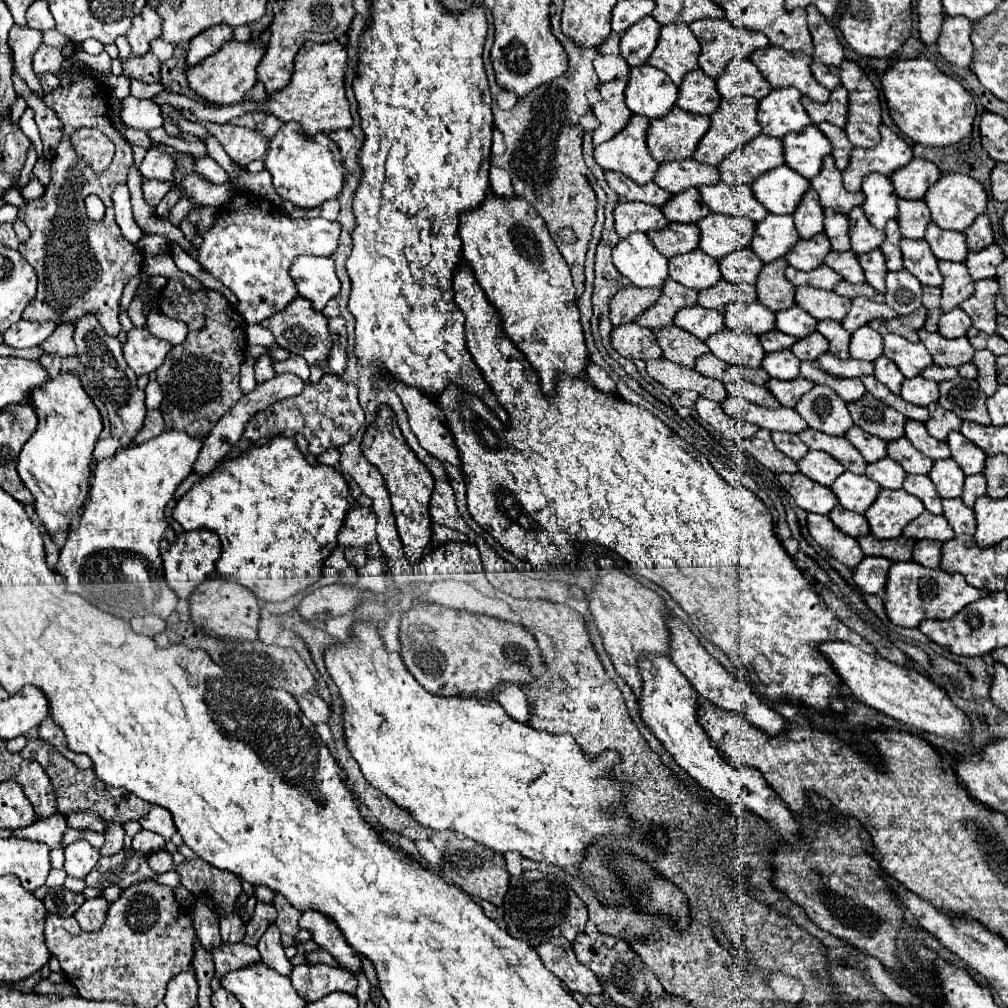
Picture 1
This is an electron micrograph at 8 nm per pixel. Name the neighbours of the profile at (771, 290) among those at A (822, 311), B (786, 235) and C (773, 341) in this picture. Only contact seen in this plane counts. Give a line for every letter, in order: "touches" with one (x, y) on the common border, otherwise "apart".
A: touches (794, 296)
B: touches (774, 260)
C: apart

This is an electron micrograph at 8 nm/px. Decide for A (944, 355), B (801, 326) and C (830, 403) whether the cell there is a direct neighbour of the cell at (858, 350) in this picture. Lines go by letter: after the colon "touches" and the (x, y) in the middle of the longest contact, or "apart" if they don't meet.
A: apart
B: apart
C: apart

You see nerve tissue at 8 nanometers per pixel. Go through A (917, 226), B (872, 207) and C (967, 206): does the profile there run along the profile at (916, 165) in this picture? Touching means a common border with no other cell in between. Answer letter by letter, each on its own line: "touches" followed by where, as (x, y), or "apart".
A: touches (910, 199)
B: touches (894, 187)
C: touches (931, 186)

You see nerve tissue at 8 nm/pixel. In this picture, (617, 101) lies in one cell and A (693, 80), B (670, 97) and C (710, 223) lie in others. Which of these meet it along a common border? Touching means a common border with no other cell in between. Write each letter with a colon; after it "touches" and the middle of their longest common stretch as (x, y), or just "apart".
A: apart
B: touches (625, 100)
C: apart

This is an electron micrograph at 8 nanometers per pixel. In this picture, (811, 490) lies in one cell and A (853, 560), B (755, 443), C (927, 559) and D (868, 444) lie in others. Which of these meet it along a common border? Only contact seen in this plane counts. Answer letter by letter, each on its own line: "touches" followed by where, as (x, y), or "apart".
A: touches (818, 513)
B: touches (787, 472)
C: apart
D: apart

